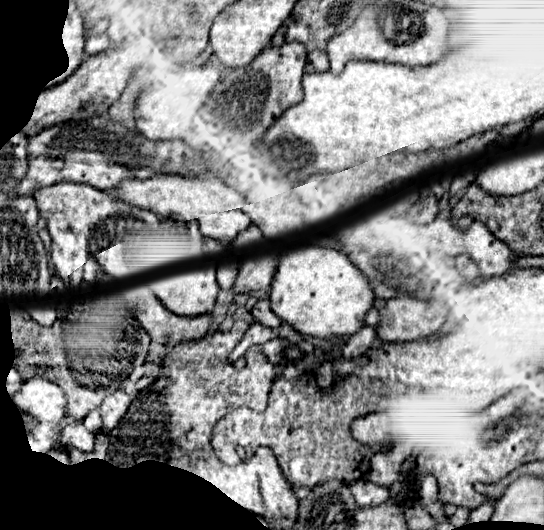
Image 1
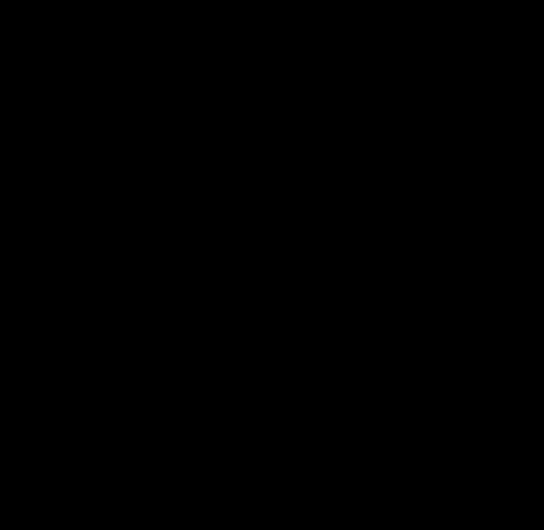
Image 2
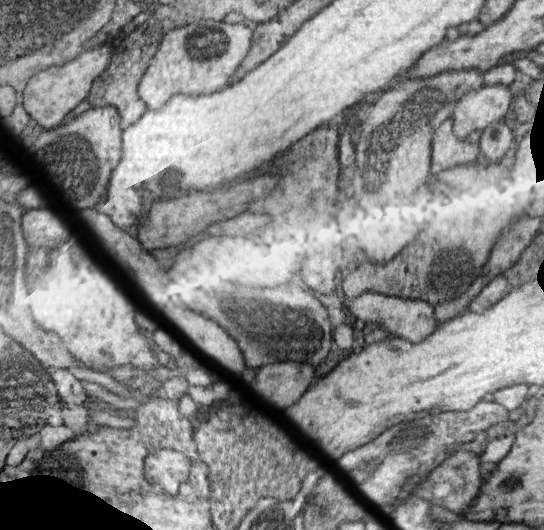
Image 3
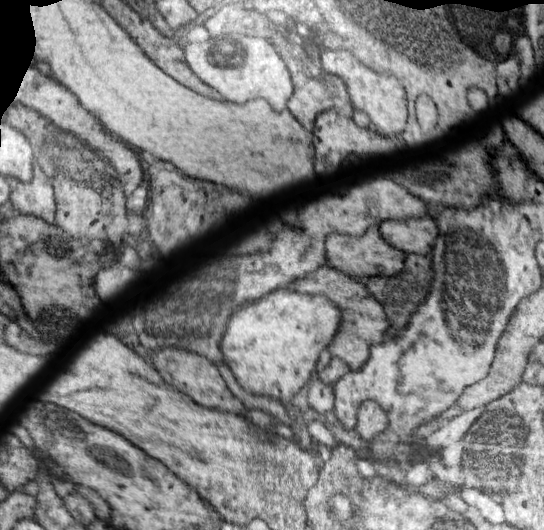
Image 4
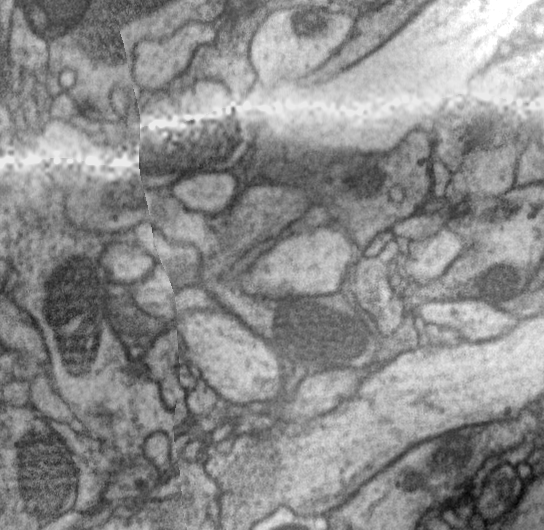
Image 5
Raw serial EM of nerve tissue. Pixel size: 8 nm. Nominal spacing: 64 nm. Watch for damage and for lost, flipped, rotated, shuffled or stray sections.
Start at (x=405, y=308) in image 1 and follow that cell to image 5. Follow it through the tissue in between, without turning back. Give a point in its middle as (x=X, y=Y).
(x=315, y=396)

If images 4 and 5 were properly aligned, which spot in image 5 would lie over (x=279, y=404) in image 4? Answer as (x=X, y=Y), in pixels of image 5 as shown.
(x=243, y=407)

